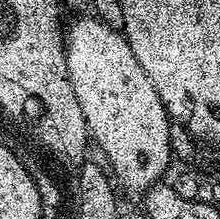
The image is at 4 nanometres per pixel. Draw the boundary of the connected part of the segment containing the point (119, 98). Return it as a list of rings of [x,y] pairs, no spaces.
[[[87,16],[65,27],[64,41],[72,92],[76,92],[76,100],[80,100],[93,145],[98,145],[110,157],[109,169],[117,185],[121,189],[123,186],[126,190],[141,192],[159,185],[163,181],[162,173],[172,163],[172,119],[160,96],[156,96],[152,80],[148,80],[144,68],[140,68],[140,60],[132,56],[125,33],[114,30],[99,18]]]

